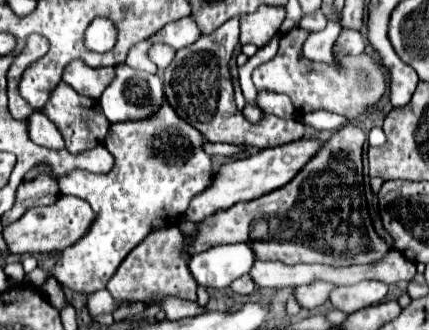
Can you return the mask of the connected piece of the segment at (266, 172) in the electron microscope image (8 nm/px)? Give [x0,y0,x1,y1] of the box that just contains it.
[181,139,321,221]

